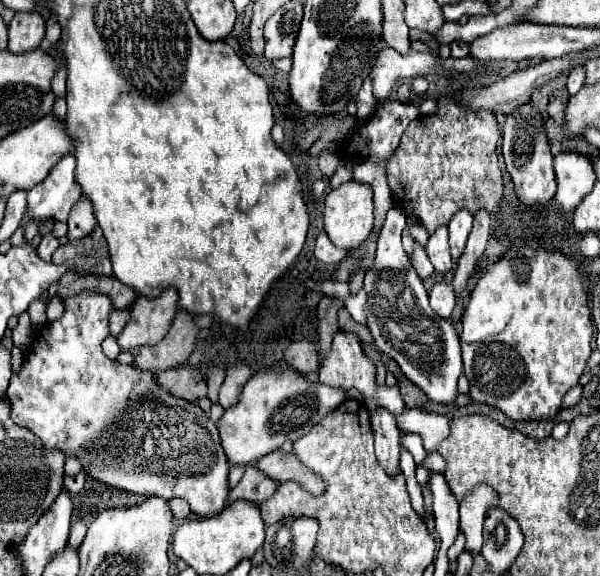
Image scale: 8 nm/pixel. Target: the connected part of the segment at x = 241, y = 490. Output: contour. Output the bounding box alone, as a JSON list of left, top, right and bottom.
[227,465,279,505]

